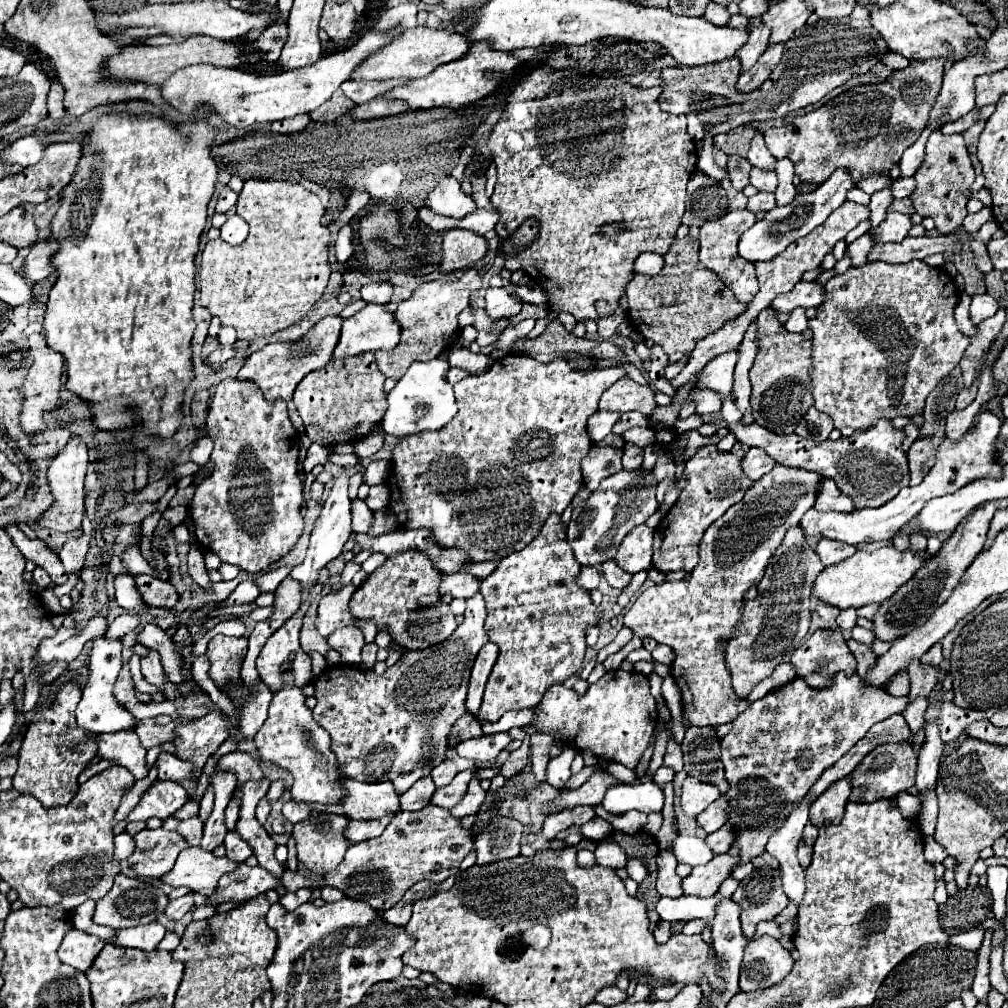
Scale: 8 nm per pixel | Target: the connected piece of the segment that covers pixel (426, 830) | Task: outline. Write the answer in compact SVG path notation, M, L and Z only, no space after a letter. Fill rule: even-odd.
M428 804L418 812L398 812L382 836L364 840L346 850L338 870L322 878L324 886L344 890L352 900L370 904L376 912L392 908L402 894L420 880L442 882L456 874L464 856L472 850L472 836L448 810Z

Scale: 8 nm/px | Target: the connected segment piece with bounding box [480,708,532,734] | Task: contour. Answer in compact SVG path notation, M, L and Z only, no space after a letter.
M532 708L530 710L509 711L502 716L500 722L480 722L482 724L482 730L486 734L494 734L494 732L508 732L510 728L518 728L518 726L528 726L530 724L530 714L532 714Z

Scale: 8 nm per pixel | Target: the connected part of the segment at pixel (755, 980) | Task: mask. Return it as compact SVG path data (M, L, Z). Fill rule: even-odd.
M772 936L750 940L744 948L740 970L740 990L754 992L782 982L792 970L792 956Z

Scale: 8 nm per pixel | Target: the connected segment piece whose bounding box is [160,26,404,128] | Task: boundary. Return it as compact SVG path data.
M396 26L388 32L368 30L350 48L330 52L322 56L318 62L314 62L312 66L304 66L304 68L288 70L280 74L270 74L270 76L256 76L252 72L222 68L222 66L190 66L186 70L178 70L178 74L172 74L172 78L166 80L160 86L160 90L162 90L162 96L180 112L190 114L194 106L210 104L228 124L236 128L250 128L260 122L284 120L302 112L312 112L318 106L322 106L336 92L336 88L340 88L342 82L352 78L352 72L366 58L380 52L394 38L402 36L402 32L404 32L402 26Z

